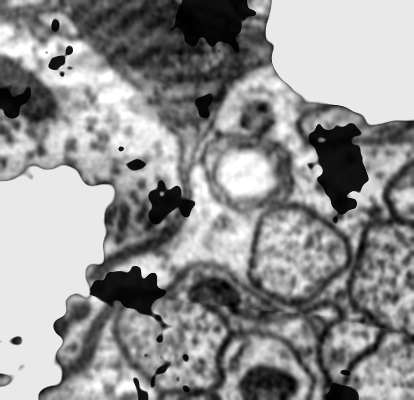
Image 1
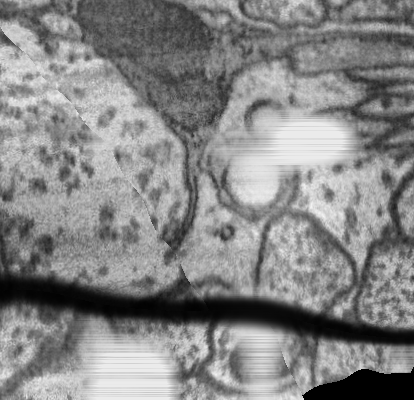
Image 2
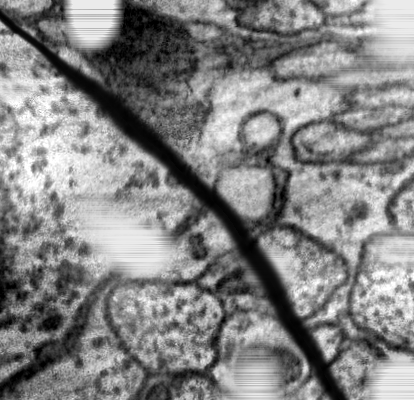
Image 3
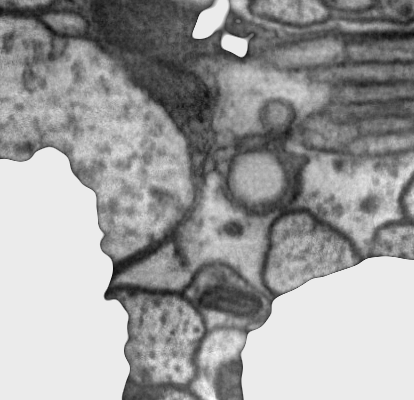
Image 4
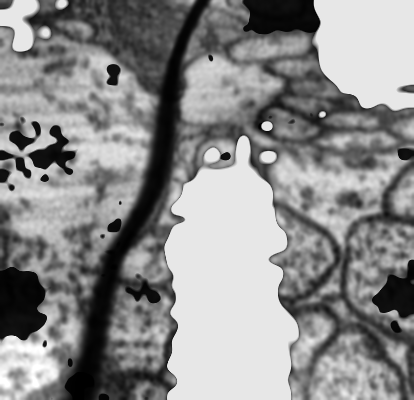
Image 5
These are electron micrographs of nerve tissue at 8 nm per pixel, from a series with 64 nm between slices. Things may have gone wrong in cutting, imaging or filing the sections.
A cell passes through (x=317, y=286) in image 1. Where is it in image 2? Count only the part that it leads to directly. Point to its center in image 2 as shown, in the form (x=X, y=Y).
(x=302, y=271)

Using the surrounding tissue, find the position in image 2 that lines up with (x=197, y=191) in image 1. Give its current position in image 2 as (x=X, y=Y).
(x=205, y=197)

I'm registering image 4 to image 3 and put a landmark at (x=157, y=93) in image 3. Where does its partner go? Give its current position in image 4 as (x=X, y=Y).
(x=178, y=75)

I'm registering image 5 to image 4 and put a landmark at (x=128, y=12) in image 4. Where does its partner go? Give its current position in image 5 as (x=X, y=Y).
(x=140, y=16)

